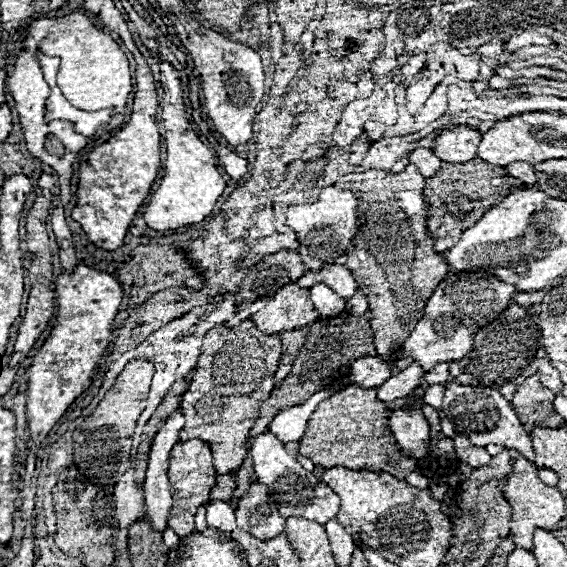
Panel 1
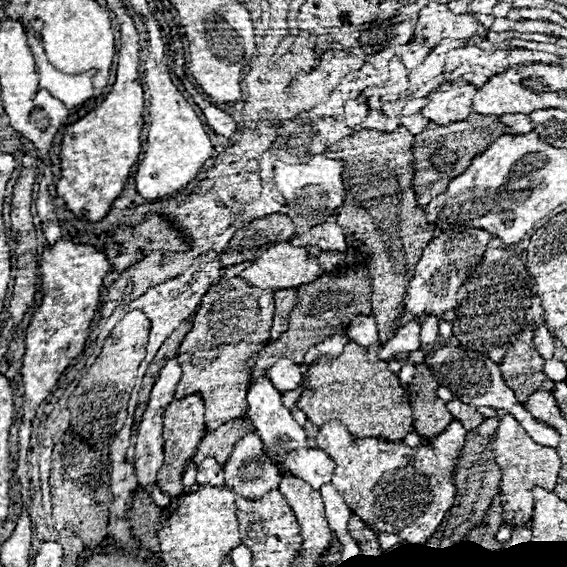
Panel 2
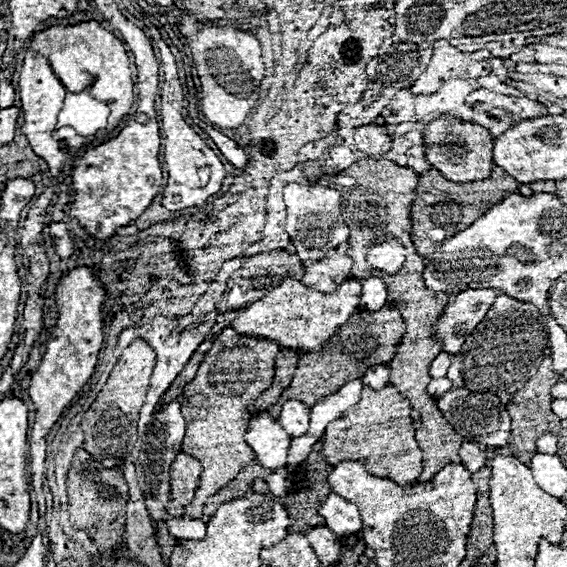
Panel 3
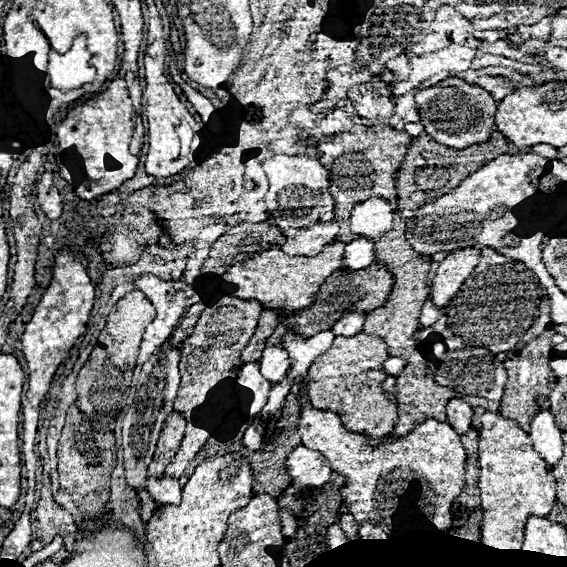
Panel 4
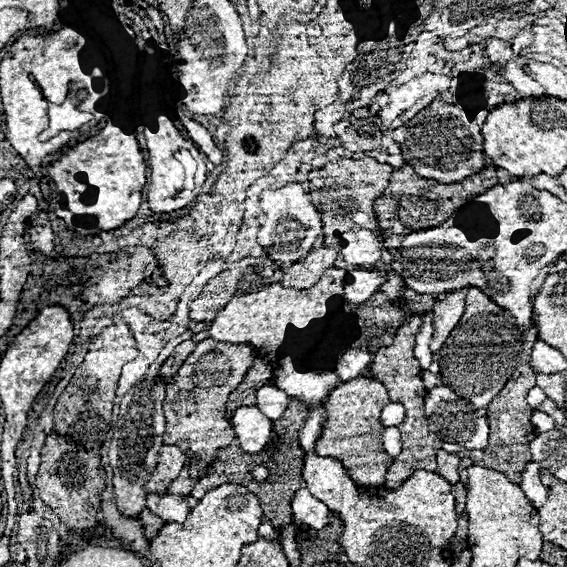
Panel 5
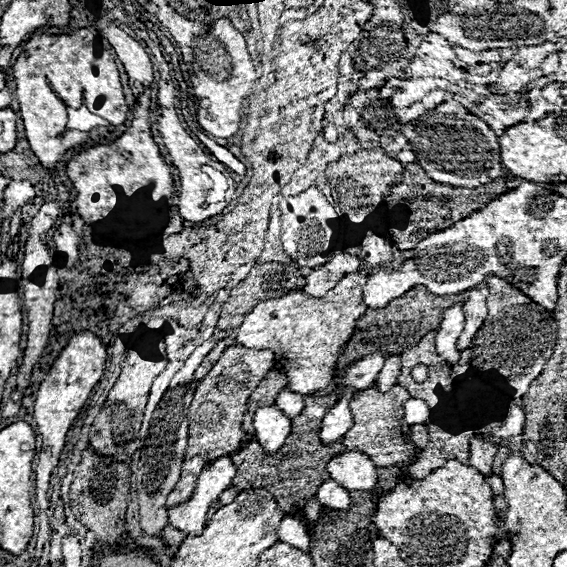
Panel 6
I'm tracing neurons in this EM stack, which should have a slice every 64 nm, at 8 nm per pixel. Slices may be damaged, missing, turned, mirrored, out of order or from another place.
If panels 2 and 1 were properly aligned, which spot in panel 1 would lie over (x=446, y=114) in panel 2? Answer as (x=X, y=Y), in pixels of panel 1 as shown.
(x=455, y=157)

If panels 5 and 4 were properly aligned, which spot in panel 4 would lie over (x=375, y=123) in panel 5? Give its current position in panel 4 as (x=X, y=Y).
(x=393, y=88)

